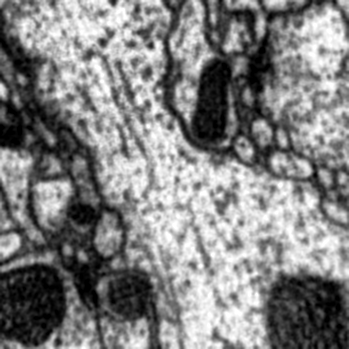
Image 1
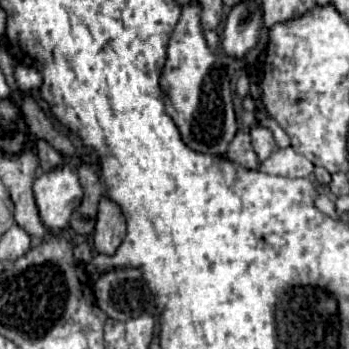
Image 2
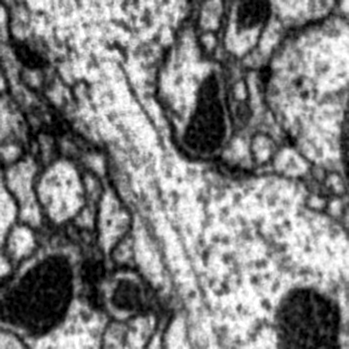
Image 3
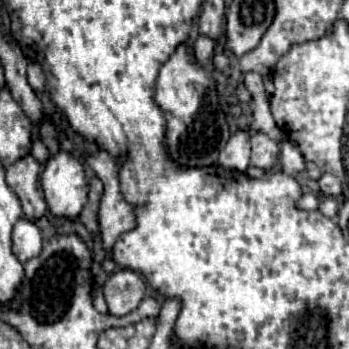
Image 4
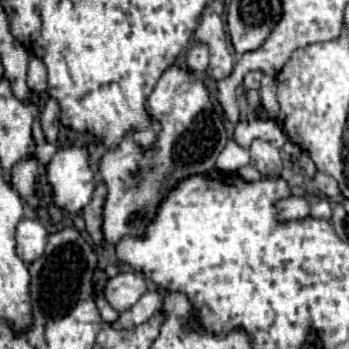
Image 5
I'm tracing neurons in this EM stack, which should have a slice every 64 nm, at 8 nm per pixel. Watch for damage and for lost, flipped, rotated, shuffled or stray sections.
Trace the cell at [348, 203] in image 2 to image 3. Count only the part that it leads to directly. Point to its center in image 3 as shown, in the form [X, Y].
[336, 205]

